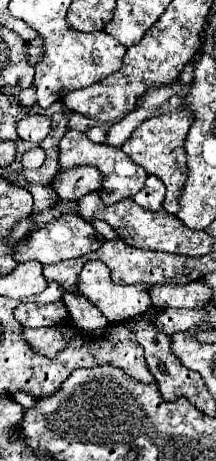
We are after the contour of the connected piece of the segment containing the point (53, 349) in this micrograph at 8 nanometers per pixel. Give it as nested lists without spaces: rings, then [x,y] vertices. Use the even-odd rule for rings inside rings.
[[[22,328],[24,340],[42,356],[56,358],[64,346],[68,346],[68,334],[64,334],[60,328]]]

